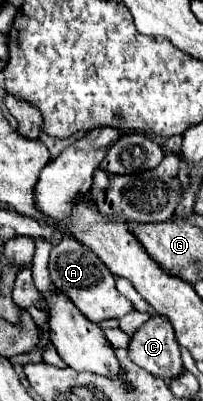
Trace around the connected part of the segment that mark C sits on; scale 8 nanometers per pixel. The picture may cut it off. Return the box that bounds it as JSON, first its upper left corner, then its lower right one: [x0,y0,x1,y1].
[127,315,185,381]

